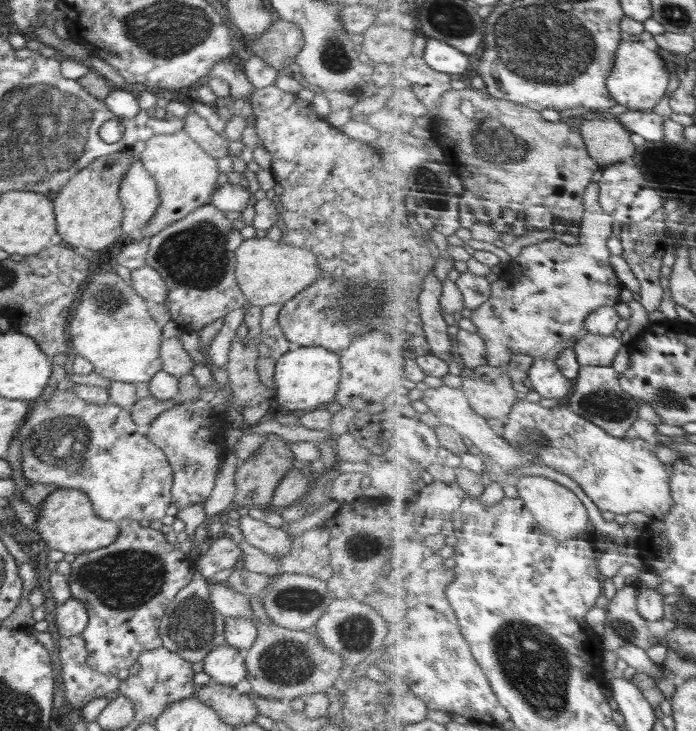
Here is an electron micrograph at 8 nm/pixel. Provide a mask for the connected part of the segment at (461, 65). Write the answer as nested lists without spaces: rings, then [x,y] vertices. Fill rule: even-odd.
[[[429,38],[423,57],[427,60],[430,67],[450,75],[466,73],[468,66],[470,66],[468,53],[458,50],[458,47],[437,38]]]

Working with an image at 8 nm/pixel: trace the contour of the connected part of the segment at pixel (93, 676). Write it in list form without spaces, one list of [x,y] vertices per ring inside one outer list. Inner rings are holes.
[[[82,635],[68,638],[57,636],[61,675],[64,683],[64,699],[70,703],[70,711],[78,710],[90,700],[105,697],[120,688],[120,679],[114,673],[100,673],[87,664],[86,643]]]

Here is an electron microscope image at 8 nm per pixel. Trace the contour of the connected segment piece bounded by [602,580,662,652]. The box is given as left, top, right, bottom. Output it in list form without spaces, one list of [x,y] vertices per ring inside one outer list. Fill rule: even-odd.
[[[631,580],[607,605],[605,633],[602,635],[607,650],[618,652],[628,643],[634,643],[648,650],[659,641],[652,630],[650,620],[640,614],[637,607],[639,589],[631,585]]]

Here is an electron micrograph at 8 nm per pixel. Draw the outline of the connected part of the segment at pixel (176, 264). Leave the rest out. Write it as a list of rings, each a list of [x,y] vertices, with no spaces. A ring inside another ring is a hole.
[[[212,203],[203,205],[149,237],[146,253],[146,264],[166,283],[167,297],[163,304],[170,311],[172,322],[183,332],[199,331],[226,316],[228,311],[242,309],[248,303],[235,279],[235,250],[244,237],[234,230],[223,211]]]

